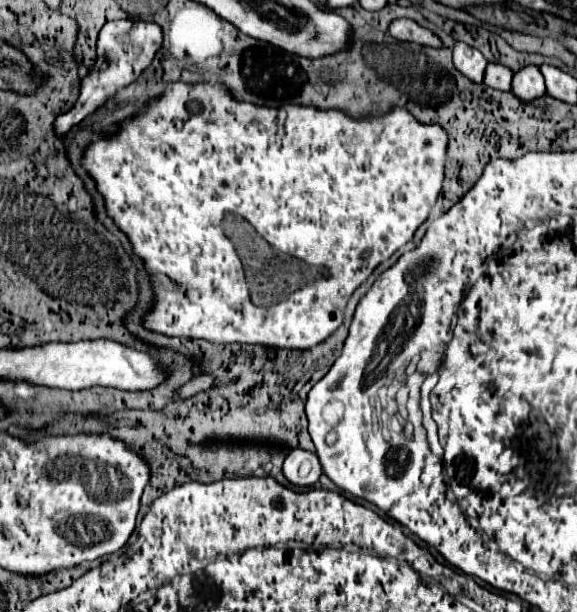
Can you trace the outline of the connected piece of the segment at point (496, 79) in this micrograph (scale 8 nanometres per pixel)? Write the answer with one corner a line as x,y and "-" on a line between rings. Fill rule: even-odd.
488,64
486,74
484,74
484,84
494,88
494,90
502,90
502,92
510,92
510,82
512,82
512,70
502,66
502,64

